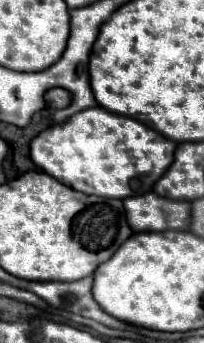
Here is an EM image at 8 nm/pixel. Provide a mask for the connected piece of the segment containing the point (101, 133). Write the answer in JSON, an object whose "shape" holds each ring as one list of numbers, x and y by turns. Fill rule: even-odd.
{"shape":[[94,106,94,108,86,108,82,112,76,112,66,122,50,126,48,130,40,132,30,144,30,158,46,174,54,176,58,182,62,182,74,190,124,200,128,196,136,196,136,194,152,190,154,182,172,164,174,150,176,150,176,144,172,140,166,140,162,134,140,124,138,120,128,118,128,116,118,116,100,106]]}

